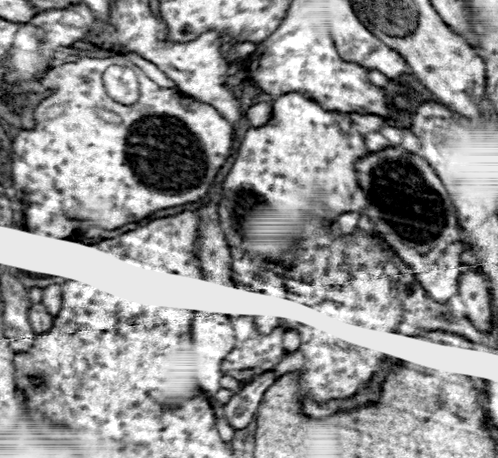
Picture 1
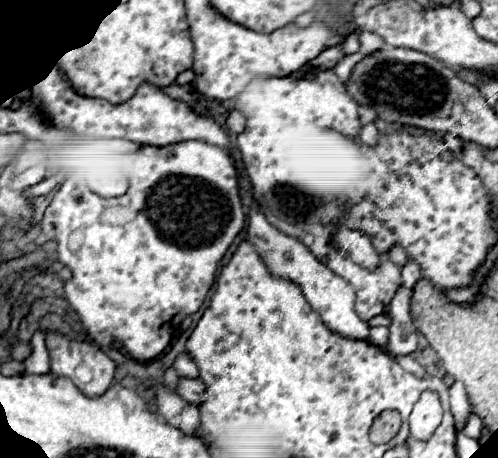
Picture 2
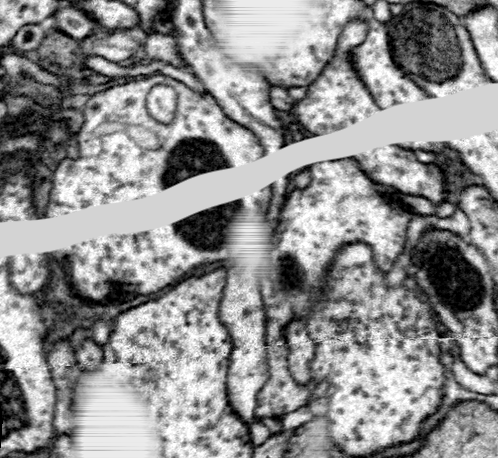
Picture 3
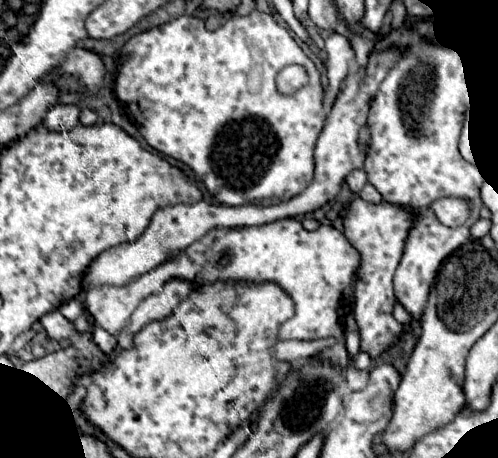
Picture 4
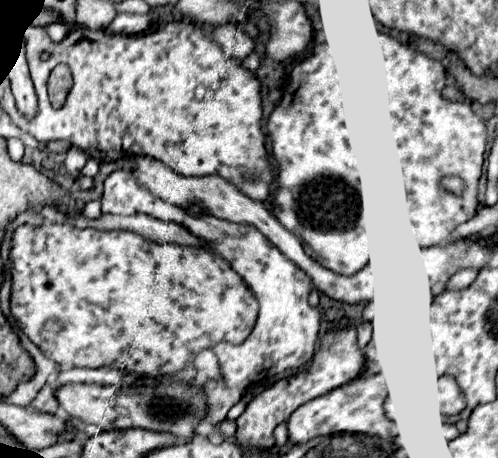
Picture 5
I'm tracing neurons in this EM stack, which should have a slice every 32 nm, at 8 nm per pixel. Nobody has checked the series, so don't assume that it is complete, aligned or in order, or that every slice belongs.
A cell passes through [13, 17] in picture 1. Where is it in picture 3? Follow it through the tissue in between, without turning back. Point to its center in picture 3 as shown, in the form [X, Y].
[71, 22]

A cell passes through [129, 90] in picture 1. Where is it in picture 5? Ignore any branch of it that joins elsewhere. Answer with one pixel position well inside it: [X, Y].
[454, 185]

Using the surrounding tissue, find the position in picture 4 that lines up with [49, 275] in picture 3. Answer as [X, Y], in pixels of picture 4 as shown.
[113, 42]

